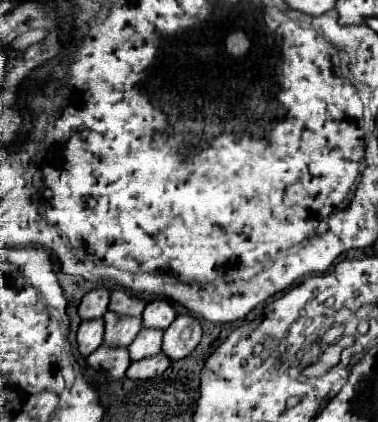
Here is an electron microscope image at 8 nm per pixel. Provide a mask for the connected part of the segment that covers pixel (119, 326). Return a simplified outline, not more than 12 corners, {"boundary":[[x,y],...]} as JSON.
{"boundary":[[104,314],[104,344],[128,346],[140,316]]}

